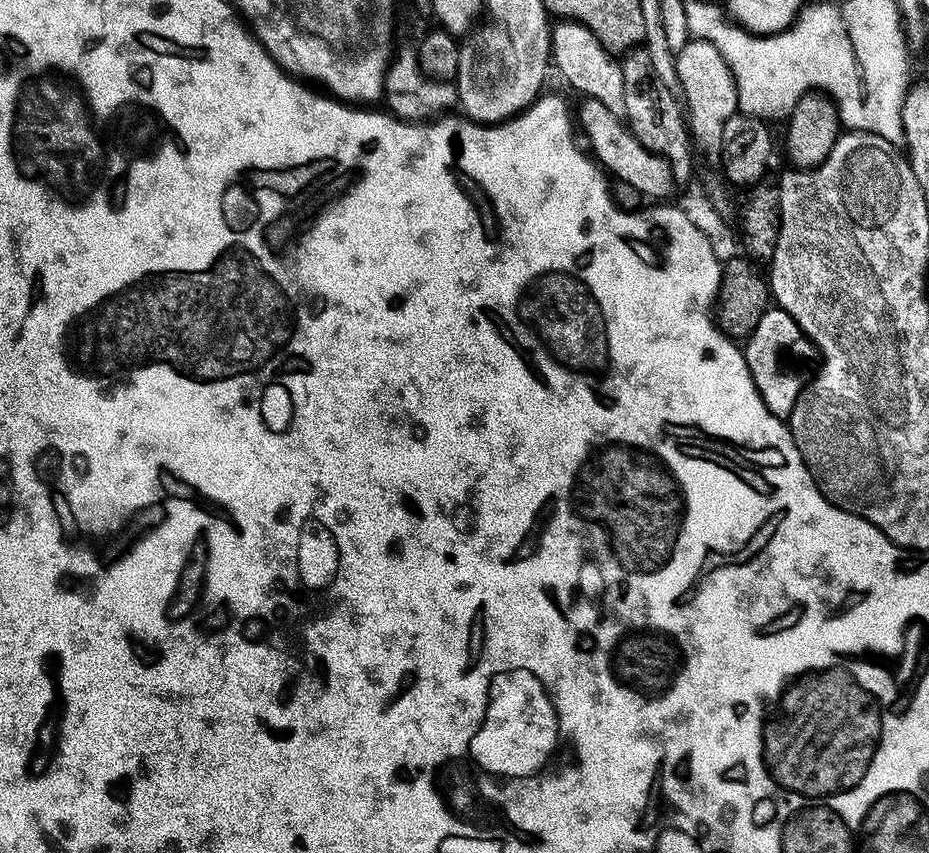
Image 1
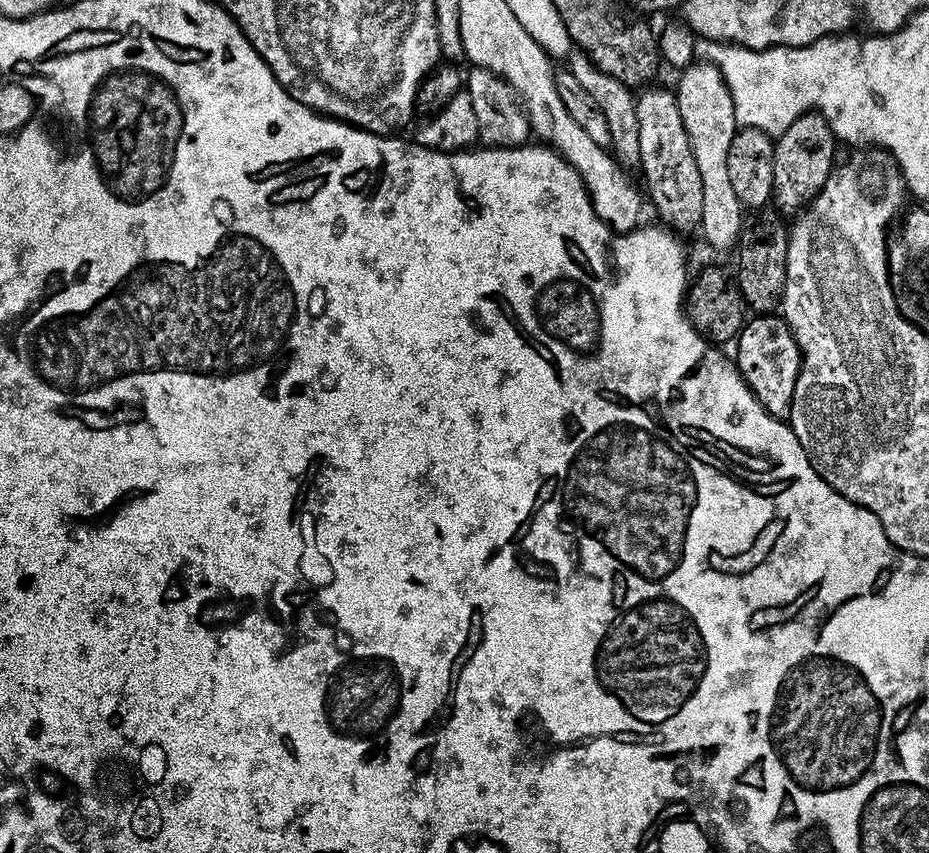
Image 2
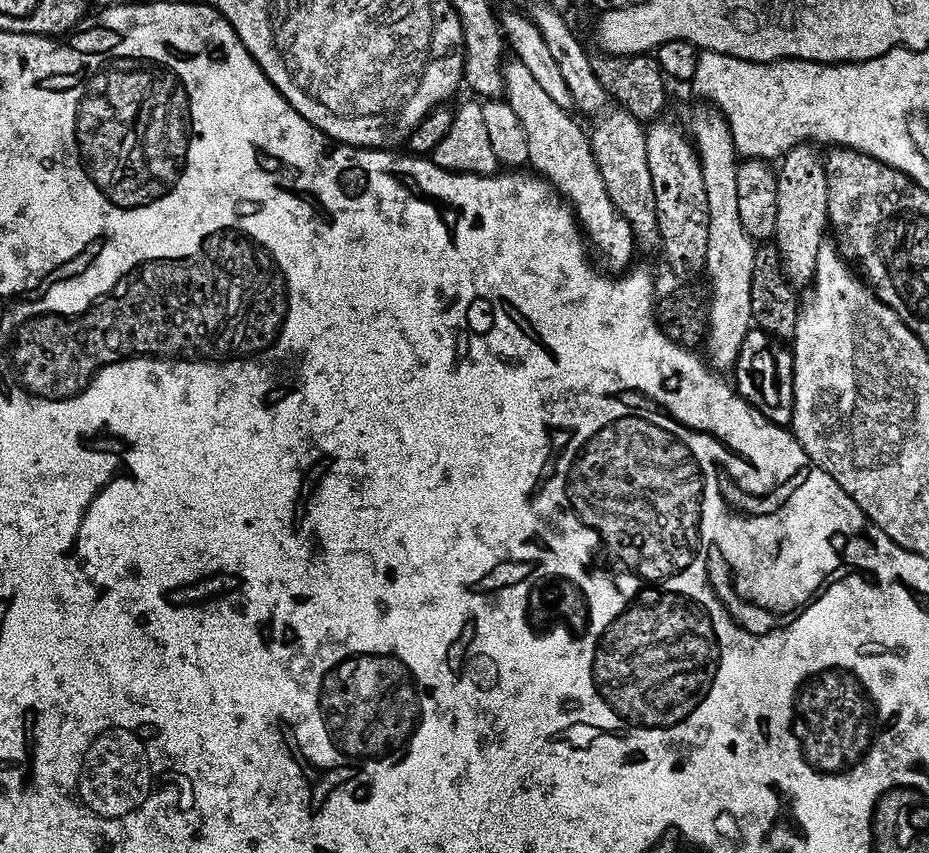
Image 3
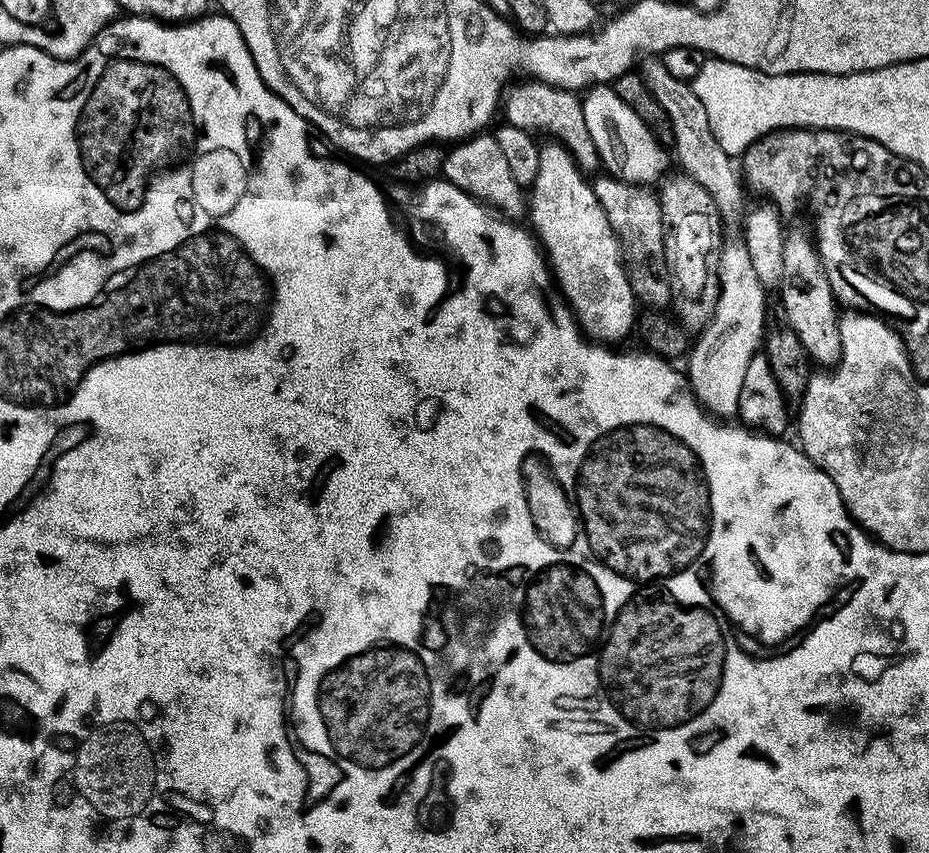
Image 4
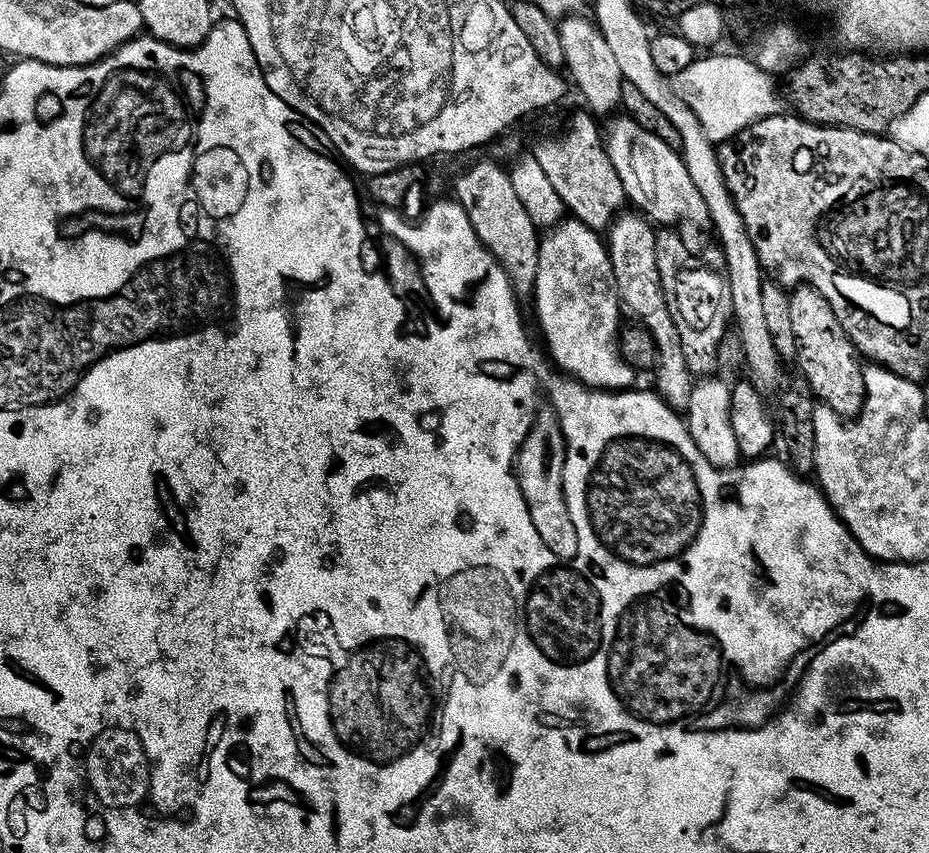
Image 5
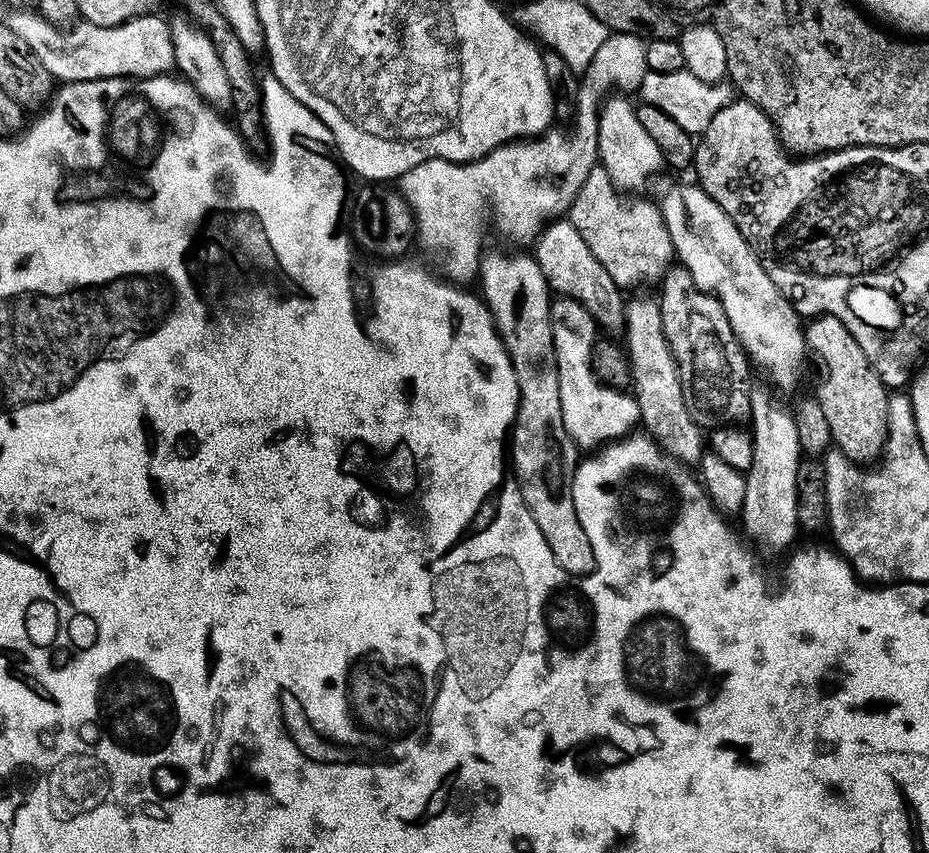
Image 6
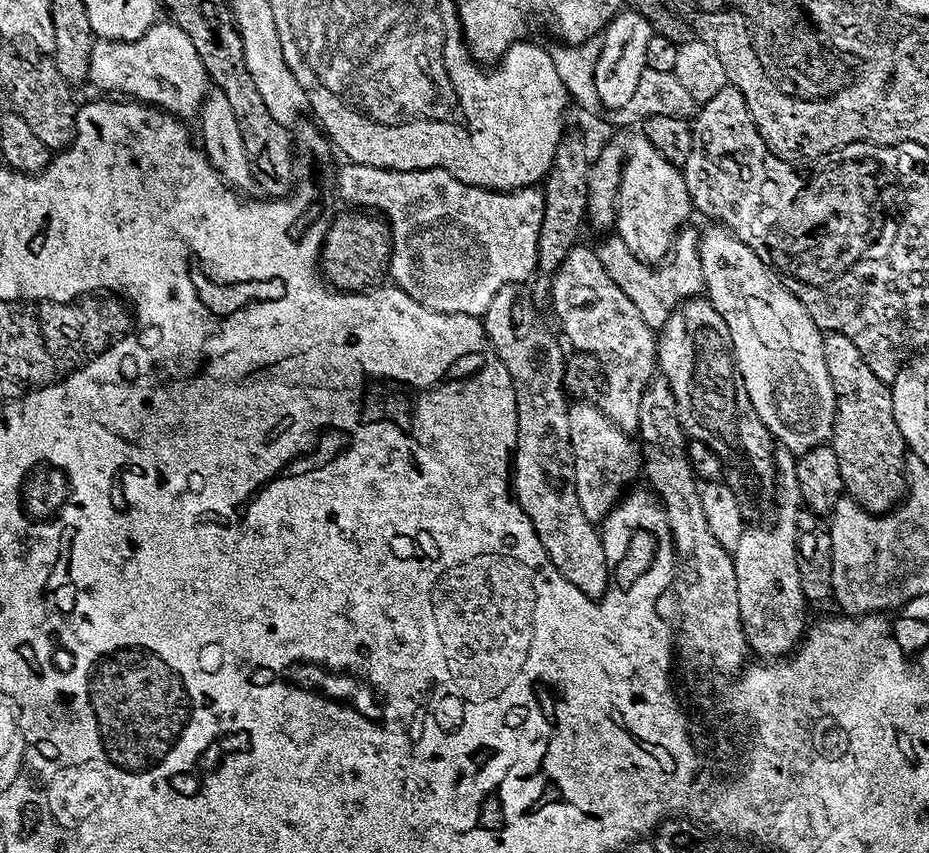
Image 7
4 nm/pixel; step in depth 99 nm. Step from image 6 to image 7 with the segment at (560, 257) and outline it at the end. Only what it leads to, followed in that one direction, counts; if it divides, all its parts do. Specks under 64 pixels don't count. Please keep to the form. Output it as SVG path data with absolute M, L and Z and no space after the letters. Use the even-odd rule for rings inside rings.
M577 246L568 251L566 262L562 262L560 271L551 279L552 308L560 319L560 328L564 331L563 339L573 345L577 352L589 352L597 356L604 366L604 395L602 397L602 411L617 428L621 430L636 430L640 426L640 407L644 391L648 389L658 372L656 363L657 333L646 322L642 322L642 314L638 314L638 306L614 286L614 278L606 274L600 265L595 251L590 247Z

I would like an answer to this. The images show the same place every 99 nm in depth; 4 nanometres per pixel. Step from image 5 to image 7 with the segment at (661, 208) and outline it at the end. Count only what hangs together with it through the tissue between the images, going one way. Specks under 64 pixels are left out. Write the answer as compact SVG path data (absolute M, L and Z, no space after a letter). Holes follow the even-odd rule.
M712 226L705 234L698 255L706 292L708 288L707 299L716 307L718 314L722 314L726 330L730 330L736 369L740 371L746 394L750 394L750 402L758 418L762 418L768 427L773 441L797 458L815 448L825 447L836 431L836 390L824 353L825 333L812 320L805 301L791 296L779 284L781 281L773 275L769 265L723 226Z

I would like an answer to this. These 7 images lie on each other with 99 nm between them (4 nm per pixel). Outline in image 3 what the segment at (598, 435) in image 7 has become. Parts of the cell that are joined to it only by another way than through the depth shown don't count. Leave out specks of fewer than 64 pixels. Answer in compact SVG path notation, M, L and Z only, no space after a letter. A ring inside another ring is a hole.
M509 60L509 64L507 61L502 68L503 93L514 114L518 114L522 130L526 130L531 171L537 176L543 176L563 196L595 255L597 252L609 264L609 269L627 269L631 265L628 263L632 260L632 252L637 251L636 239L630 230L630 222L626 222L614 202L610 202L610 194L606 194L606 182L602 182L602 174L598 174L598 162L594 162L589 133L580 129L579 122L571 116L573 113L569 109L558 106L554 98L547 96L546 90L534 82L534 74L530 74L530 70L526 70L520 60Z

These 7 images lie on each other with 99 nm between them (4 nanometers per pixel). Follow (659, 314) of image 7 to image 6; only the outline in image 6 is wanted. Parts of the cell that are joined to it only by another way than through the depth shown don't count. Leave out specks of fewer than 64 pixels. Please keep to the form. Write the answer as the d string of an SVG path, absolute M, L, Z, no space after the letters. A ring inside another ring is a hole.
M602 166L590 170L586 182L582 182L582 188L574 198L572 205L568 207L566 218L582 234L586 246L590 246L590 254L602 262L602 270L610 274L610 278L617 288L627 290L636 288L639 284L652 284L663 281L664 275L674 264L674 253L670 242L670 230L666 230L664 215L655 203L648 200L632 200L631 195L625 194L621 189L614 186L610 174Z

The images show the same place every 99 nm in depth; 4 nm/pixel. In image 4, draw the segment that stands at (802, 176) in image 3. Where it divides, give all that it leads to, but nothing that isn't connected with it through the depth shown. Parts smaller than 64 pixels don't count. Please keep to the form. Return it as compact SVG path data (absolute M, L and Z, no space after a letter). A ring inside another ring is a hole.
M789 231L782 250L782 278L778 285L780 304L784 307L787 327L798 334L809 361L820 366L832 366L840 359L840 321L838 301L824 273L816 245L800 232Z

